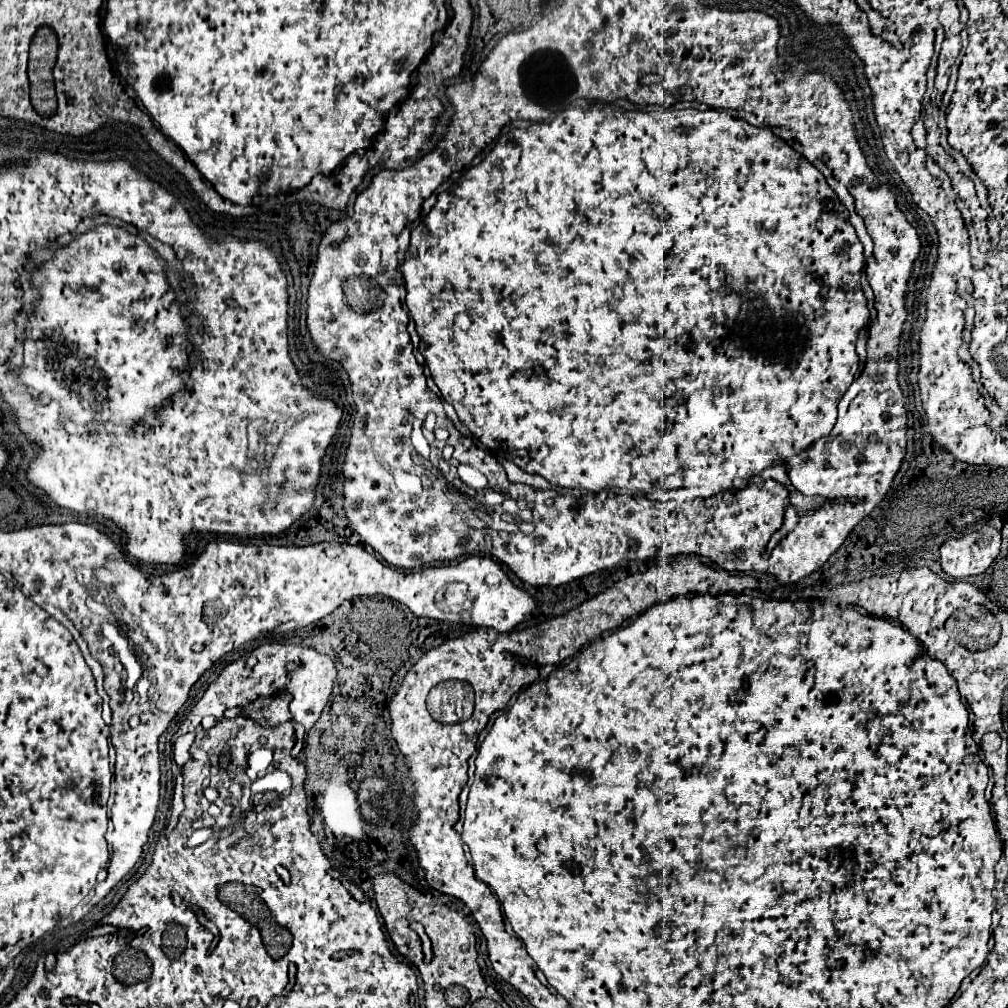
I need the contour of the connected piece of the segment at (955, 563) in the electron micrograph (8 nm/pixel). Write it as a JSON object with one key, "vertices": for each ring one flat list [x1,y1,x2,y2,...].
{"vertices":[[985,525,981,531,965,535,961,539,949,539,941,547,941,567,957,581,981,575,999,555,1001,533,995,527]]}

